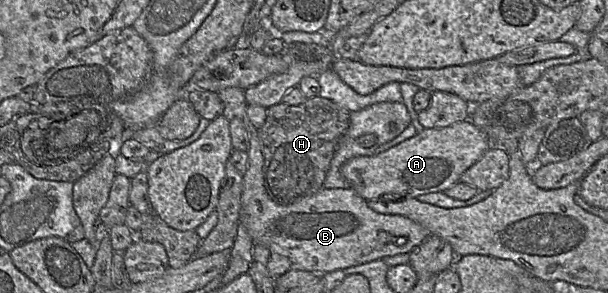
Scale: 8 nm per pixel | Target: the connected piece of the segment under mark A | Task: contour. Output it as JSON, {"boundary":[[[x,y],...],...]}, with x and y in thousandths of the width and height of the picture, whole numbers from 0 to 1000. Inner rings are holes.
{"boundary":[[[763,410],[730,437],[697,437],[678,471],[625,526],[581,536],[563,563],[561,594],[576,625],[576,642],[602,686],[684,676],[702,659],[729,655],[743,638],[806,502],[808,485],[799,457],[773,410]]]}

